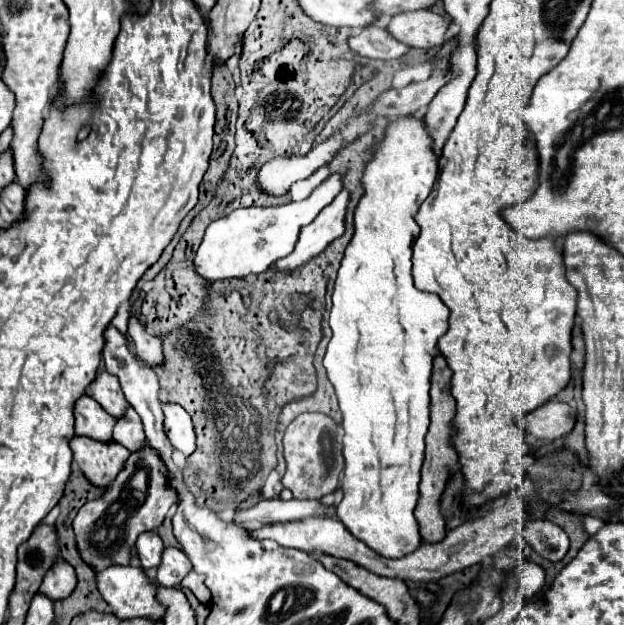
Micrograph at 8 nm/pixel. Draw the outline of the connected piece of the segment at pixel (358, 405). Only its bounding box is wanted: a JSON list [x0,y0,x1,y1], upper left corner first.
[323,113,449,559]

